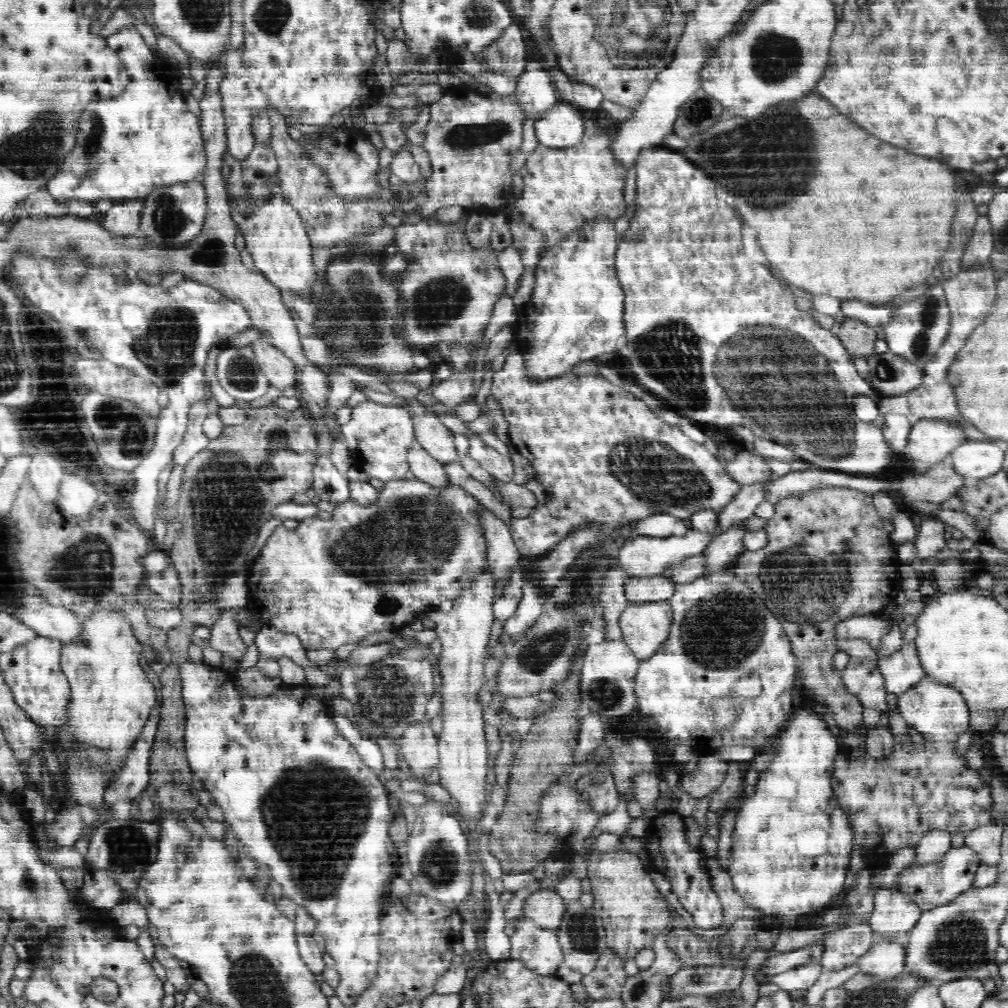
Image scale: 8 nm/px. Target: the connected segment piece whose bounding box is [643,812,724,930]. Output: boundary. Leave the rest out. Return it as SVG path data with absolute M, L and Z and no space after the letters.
M659 812L655 818L649 821L646 832L643 834L646 839L645 847L648 854L649 864L653 867L656 875L666 878L670 881L671 892L678 896L684 910L687 910L692 916L694 924L700 929L710 930L718 928L724 918L724 909L716 891L712 888L712 879L708 873L708 867L703 864L704 856L698 848L693 848L686 839L684 833L684 819L677 812Z

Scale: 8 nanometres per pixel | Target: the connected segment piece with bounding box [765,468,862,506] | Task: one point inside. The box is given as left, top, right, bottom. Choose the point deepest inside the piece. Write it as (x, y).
(793, 483)

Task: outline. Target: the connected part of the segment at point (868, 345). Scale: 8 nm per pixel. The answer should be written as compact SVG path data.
M846 318L846 322L842 324L840 340L852 358L872 356L876 352L874 350L876 338L878 334L869 326L864 326L864 323L859 320Z

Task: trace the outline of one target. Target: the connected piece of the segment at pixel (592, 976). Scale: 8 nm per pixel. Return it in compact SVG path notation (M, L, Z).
M607 948L597 960L594 970L583 975L581 982L586 987L588 999L596 1001L620 998L628 977L622 959Z

